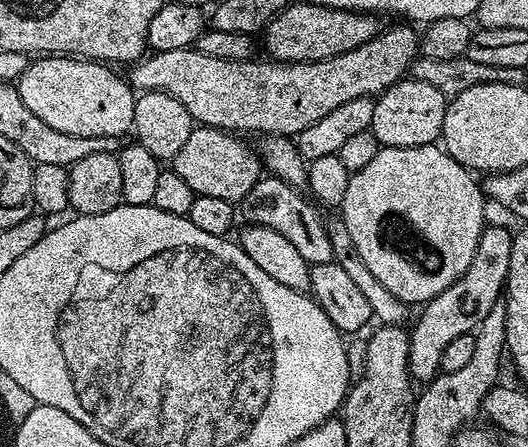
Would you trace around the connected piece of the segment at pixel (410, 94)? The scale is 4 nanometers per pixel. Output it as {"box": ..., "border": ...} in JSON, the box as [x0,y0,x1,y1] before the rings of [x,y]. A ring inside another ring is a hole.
{"box":[370,79,448,149],"border":[[[413,79],[397,81],[375,100],[370,133],[387,149],[433,145],[441,138],[448,99],[436,87]]]}

